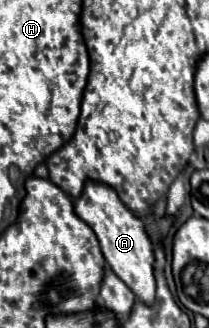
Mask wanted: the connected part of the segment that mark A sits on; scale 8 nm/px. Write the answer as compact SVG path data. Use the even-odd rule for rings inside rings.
M89 181L79 199L75 199L75 213L95 231L105 261L111 271L145 303L153 305L155 301L155 255L153 243L147 235L145 223L137 219L117 197L117 193L101 183Z

